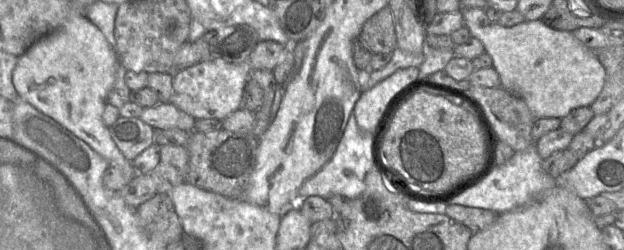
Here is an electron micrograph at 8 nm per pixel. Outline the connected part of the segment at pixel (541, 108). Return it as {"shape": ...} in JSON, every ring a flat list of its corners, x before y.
{"shape":[[541,19,525,21,512,27,498,23,480,27,470,25,471,36,478,38,493,60,501,87,522,99,537,118,563,118,572,109,590,106,600,94,605,69,592,50,572,32,556,30]]}

